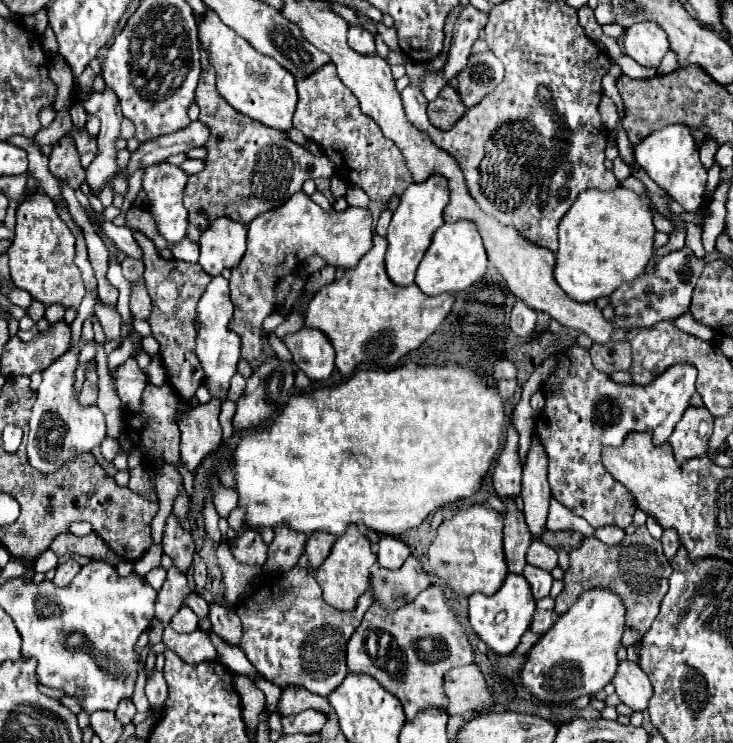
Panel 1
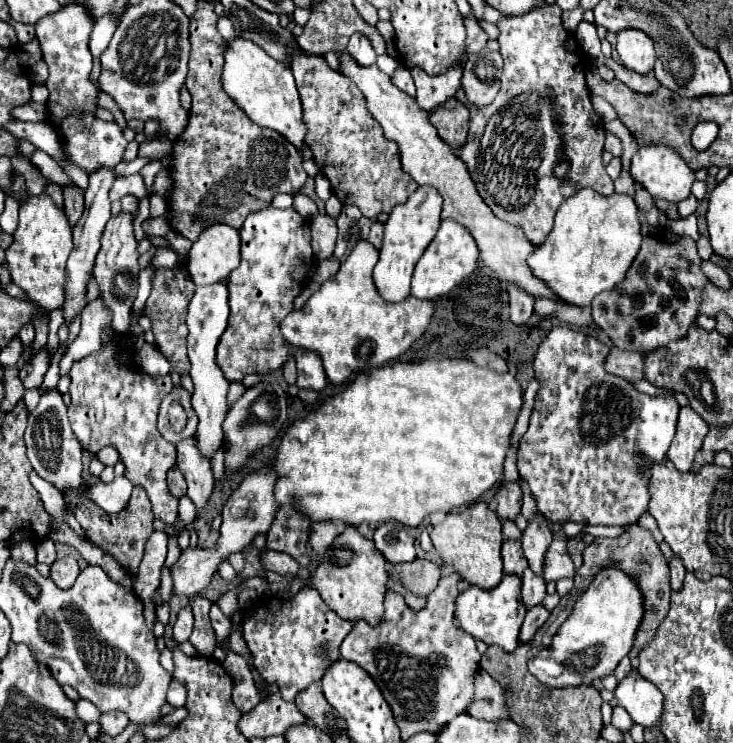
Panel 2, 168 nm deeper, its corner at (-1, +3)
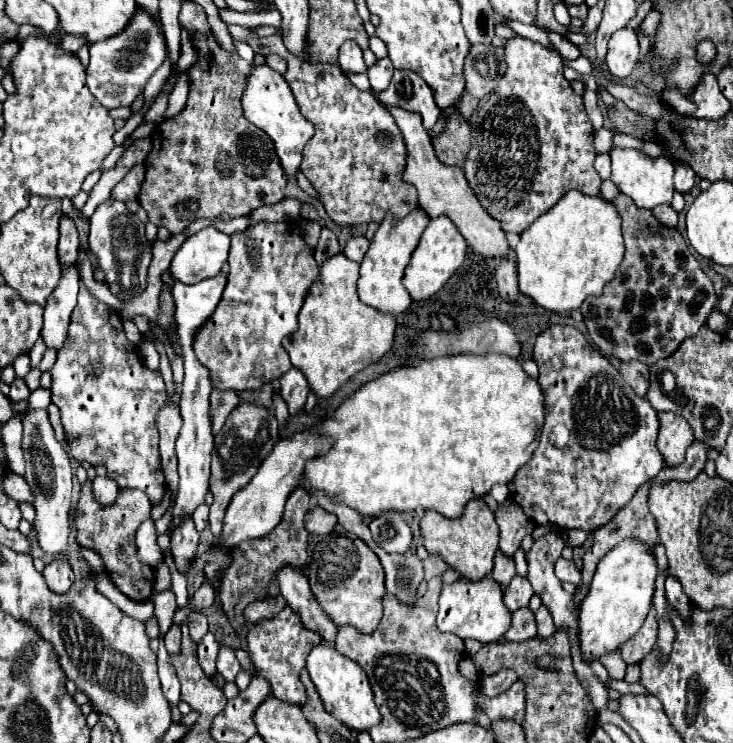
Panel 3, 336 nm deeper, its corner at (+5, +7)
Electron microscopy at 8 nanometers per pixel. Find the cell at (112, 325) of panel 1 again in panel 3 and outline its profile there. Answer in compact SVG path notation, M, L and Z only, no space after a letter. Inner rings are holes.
M105 201L89 219L89 249L97 257L97 267L105 273L105 283L119 299L131 299L147 287L147 267L151 251L145 237L145 223L131 213L123 201Z

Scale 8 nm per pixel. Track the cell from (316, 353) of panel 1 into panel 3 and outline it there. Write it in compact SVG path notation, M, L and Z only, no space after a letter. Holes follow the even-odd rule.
M291 367L279 379L279 383L281 383L281 395L289 405L289 413L297 413L305 405L305 399L307 399L309 391L311 391L307 379L303 377L303 373L297 367Z

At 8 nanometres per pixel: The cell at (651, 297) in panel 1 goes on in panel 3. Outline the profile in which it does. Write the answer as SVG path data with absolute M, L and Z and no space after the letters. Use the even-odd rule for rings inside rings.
M617 195L613 203L617 205L623 217L625 257L615 273L615 279L609 281L609 285L605 285L603 293L583 301L581 313L585 317L585 325L587 325L587 333L591 341L597 345L597 349L601 349L603 355L617 357L621 361L635 359L645 365L653 365L653 361L673 353L685 337L693 337L693 333L697 333L697 329L705 323L707 315L715 309L717 295L715 295L711 279L701 271L697 259L691 253L689 243L683 239L683 235L677 229L663 227L657 220L657 227L643 227L641 231L639 223L647 225L650 221L654 221L652 211L637 208L633 205L633 199L625 195Z

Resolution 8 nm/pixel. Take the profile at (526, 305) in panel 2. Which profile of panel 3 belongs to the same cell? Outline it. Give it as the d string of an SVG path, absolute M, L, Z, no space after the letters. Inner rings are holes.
M515 253L509 257L503 257L497 271L495 271L499 295L503 297L505 303L513 305L519 297L519 285L517 285L517 263L515 263Z

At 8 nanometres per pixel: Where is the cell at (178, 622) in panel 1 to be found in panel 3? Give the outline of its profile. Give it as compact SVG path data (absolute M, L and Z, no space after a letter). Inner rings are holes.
M171 625L165 635L165 647L169 653L177 653L181 647L181 625Z

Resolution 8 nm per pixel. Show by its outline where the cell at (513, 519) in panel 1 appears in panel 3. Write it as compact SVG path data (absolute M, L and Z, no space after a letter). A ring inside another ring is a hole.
M495 553L495 567L493 567L493 577L505 587L505 585L509 585L509 581L513 579L517 575L517 571L515 571L515 561L513 561L513 557L509 557L509 555L505 555L505 553Z

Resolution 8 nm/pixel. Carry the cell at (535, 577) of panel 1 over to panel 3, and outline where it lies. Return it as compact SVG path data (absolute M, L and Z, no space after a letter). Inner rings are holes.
M515 575L513 581L503 591L503 601L511 611L529 607L531 597L533 597L533 589L531 589L527 577L521 577L521 575Z

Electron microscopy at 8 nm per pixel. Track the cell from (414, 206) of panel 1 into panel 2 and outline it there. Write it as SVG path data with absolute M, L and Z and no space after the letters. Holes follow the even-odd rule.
M419 187L405 205L397 205L391 211L385 223L379 261L373 269L373 285L375 289L379 289L383 299L391 303L399 303L409 297L409 283L411 283L415 263L419 261L425 247L431 243L431 239L439 229L439 223L441 223L439 213L441 213L441 197L433 187Z

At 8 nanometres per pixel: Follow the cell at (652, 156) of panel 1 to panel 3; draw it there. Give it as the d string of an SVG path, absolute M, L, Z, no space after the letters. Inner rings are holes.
M611 149L609 155L611 155L611 163L613 163L611 181L621 189L621 193L629 195L637 207L653 209L655 205L671 203L673 193L675 193L675 187L673 187L675 165L673 165L673 161L669 161L663 155L657 159L651 159L639 149Z

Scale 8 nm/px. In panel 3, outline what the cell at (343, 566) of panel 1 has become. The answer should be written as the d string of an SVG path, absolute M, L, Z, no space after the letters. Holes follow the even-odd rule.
M335 531L323 537L315 549L309 565L309 585L335 625L353 625L361 633L373 633L383 617L381 599L385 595L385 573L379 557L361 539L351 539L347 531Z

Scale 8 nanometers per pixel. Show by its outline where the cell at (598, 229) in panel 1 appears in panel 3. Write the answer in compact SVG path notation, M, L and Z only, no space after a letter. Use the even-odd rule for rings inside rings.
M573 189L521 233L521 241L515 247L519 291L555 313L577 309L589 295L599 295L605 283L615 277L623 251L617 207L603 197L591 197Z

